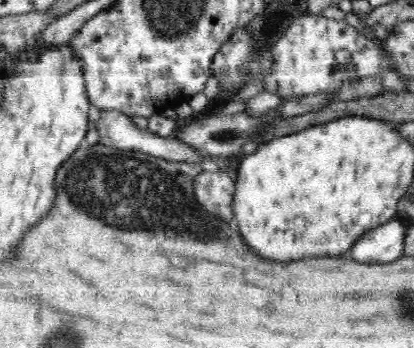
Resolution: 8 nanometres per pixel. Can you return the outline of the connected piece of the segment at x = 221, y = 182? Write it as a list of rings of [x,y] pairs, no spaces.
[[[209,165],[207,169],[193,178],[193,198],[198,198],[198,204],[204,210],[208,210],[208,213],[226,222],[232,220],[235,182],[232,181],[228,172]]]

